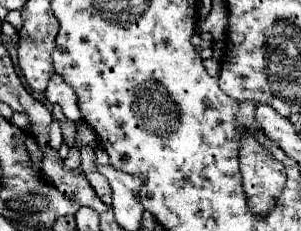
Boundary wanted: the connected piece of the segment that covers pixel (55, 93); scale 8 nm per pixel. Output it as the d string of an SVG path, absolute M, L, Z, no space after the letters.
M58 73L50 79L50 85L46 89L46 99L48 103L54 103L54 105L58 103L70 121L80 121L82 113L78 107L78 97L74 89Z

